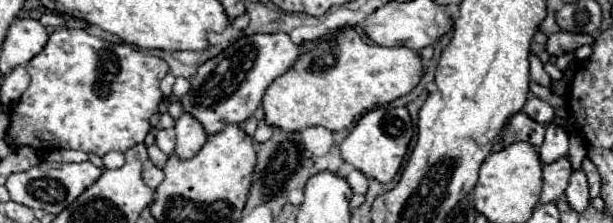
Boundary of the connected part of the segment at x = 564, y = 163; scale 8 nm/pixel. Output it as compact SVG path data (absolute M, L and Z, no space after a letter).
M561 157L555 163L543 165L543 191L541 191L539 203L557 201L559 195L565 193L569 177L571 177L571 165L567 157Z

